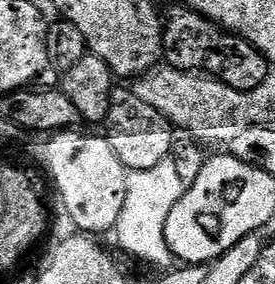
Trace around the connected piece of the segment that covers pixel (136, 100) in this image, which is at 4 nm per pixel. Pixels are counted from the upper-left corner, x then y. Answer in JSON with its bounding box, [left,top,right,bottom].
[105,86,176,171]

